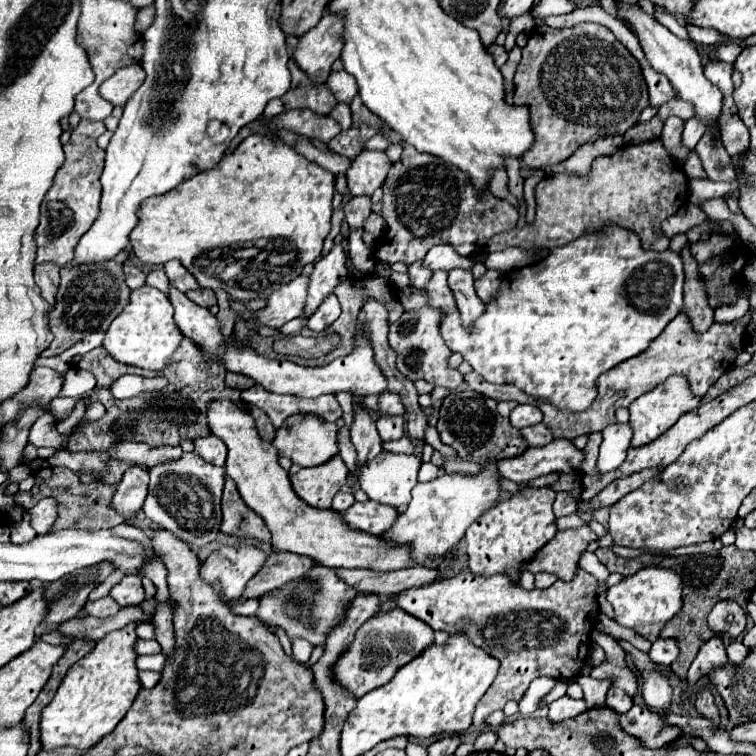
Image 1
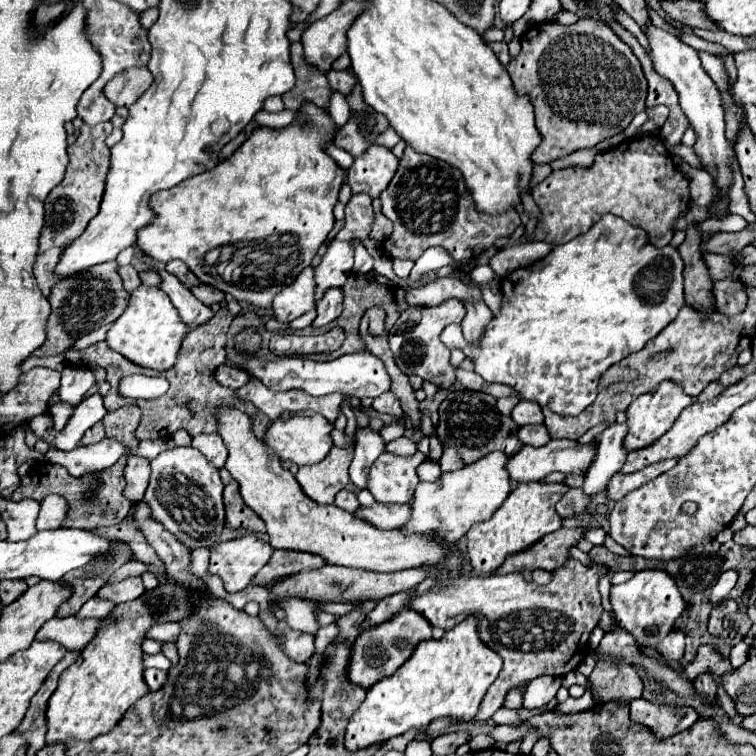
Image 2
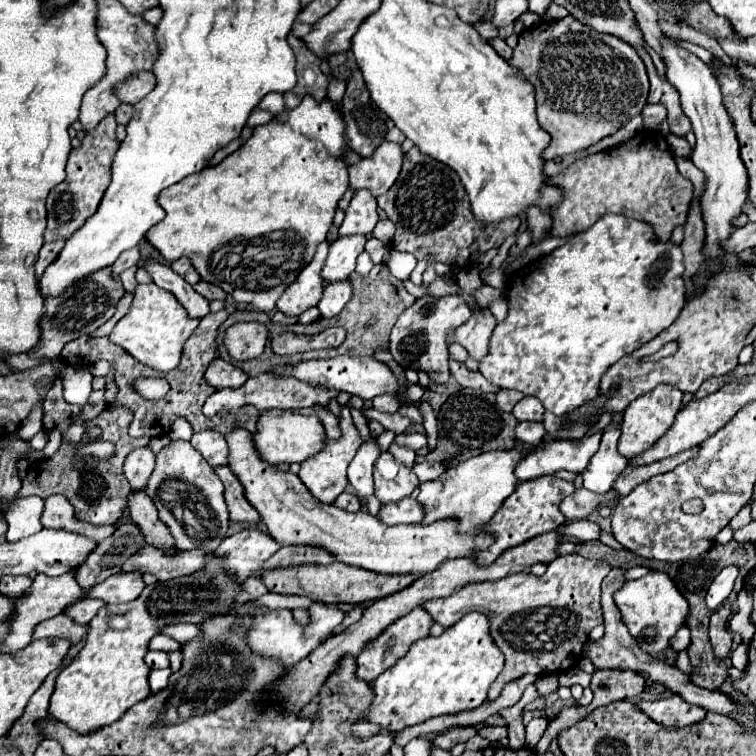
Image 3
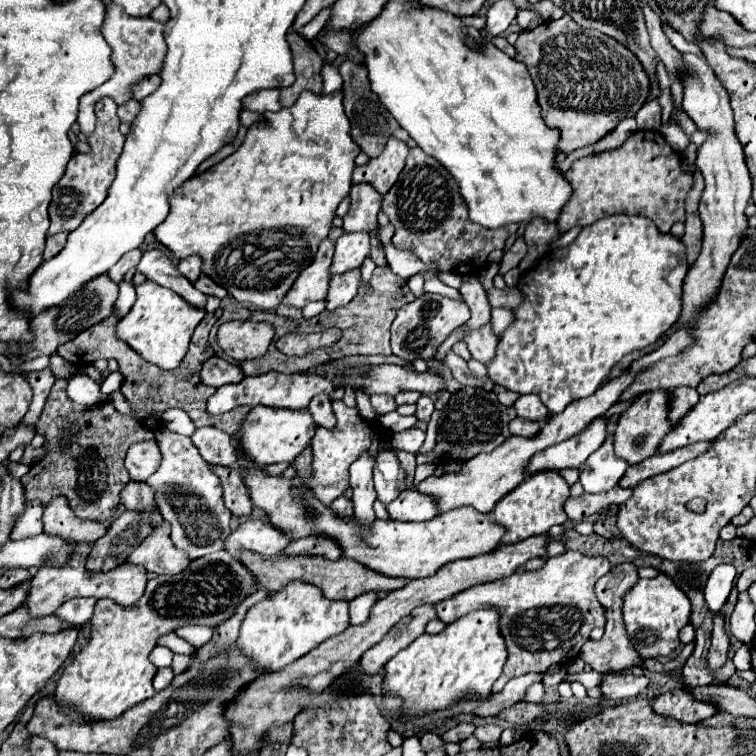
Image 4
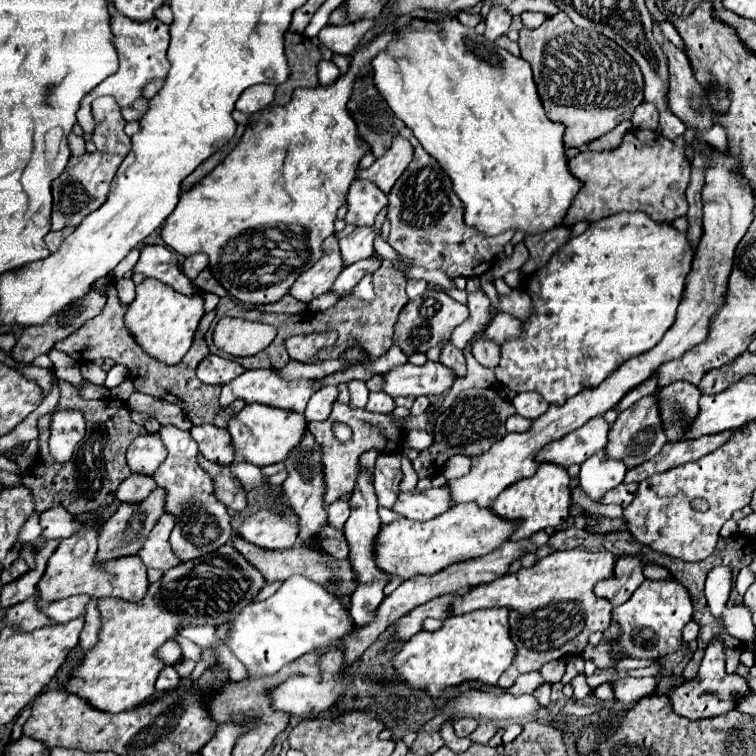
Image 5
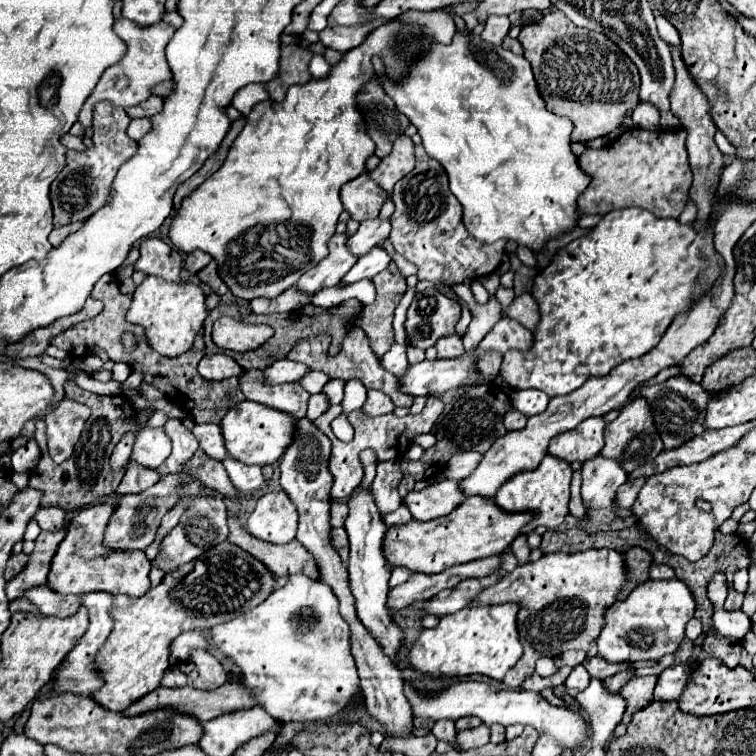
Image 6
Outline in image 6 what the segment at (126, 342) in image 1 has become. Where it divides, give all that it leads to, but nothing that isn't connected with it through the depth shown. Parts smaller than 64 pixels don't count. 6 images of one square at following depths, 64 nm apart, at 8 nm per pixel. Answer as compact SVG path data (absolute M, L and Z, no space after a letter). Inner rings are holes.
M146 276L146 280L136 288L130 310L126 314L128 322L142 324L146 328L150 346L164 356L178 356L188 352L194 344L194 338L202 330L206 316L206 294L198 284L168 284L166 280L160 280L160 276Z

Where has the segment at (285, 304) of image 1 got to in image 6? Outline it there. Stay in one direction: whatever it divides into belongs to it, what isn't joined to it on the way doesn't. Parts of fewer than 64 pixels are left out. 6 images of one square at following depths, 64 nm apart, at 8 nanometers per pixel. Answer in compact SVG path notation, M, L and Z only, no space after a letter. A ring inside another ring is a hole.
M334 234L328 242L328 248L330 254L298 280L296 286L302 292L314 294L320 288L336 286L342 280L344 272L348 272L348 268L352 268L352 264L358 260L352 256L352 252L348 252L348 234Z

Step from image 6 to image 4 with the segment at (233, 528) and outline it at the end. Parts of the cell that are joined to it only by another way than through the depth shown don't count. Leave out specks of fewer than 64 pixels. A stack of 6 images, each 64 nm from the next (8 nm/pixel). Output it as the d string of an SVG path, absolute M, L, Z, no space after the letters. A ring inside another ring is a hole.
M244 552L242 560L248 566L248 570L260 580L260 584L272 592L282 590L294 578L302 578L310 584L316 584L324 592L324 596L330 600L352 600L358 594L368 592L368 590L392 592L406 584L404 578L390 578L390 576L372 572L370 568L356 564L356 560L344 560L344 558L336 560L336 562L324 560L324 556L270 556L270 558L264 558L264 556L256 556L254 552Z

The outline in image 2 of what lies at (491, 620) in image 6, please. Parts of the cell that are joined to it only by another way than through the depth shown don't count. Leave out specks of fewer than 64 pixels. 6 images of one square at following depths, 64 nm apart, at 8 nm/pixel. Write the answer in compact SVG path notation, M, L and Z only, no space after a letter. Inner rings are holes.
M468 616L468 620L462 620L456 628L448 630L444 638L420 642L408 662L404 662L392 676L386 676L368 688L364 704L350 718L346 728L346 748L364 748L404 734L410 728L426 732L426 726L434 718L452 716L472 720L488 686L500 674L500 668L500 656L492 652L476 632L476 616Z

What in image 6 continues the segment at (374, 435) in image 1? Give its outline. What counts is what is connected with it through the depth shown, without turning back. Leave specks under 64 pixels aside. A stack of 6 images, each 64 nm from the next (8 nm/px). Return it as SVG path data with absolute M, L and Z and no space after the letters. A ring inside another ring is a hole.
M360 492L358 496L352 496L348 500L350 514L346 518L346 532L350 538L350 560L348 560L348 574L350 574L350 584L352 584L352 594L356 598L356 612L362 624L370 630L370 634L380 642L384 652L390 658L396 658L402 642L404 642L404 628L394 622L390 616L390 610L386 608L388 600L388 580L390 572L384 566L384 554L382 554L382 544L384 544L384 532L388 526L382 520L382 514L378 512L372 494L370 492Z

